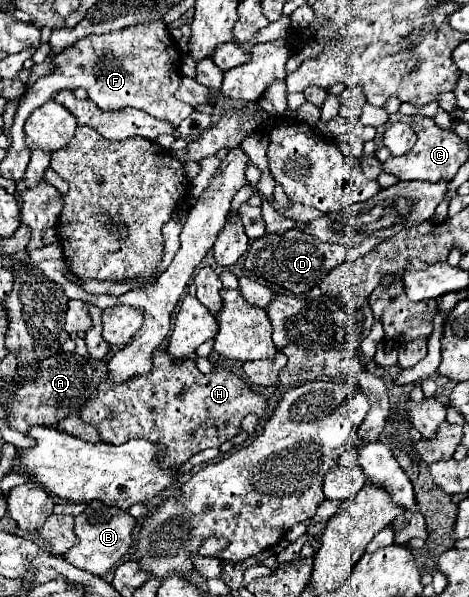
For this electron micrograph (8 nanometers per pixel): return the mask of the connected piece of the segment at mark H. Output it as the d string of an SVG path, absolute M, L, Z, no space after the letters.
M157 349L153 353L153 371L147 377L133 377L123 385L113 383L111 379L101 381L97 393L87 401L81 409L81 419L93 425L105 443L125 443L129 439L147 439L151 443L159 443L167 447L167 457L163 459L165 465L183 465L191 455L207 449L219 447L225 441L231 441L235 435L241 433L241 421L247 415L265 415L267 411L267 397L253 389L243 377L215 367L211 373L201 373L195 367L193 359L171 359L165 349Z

